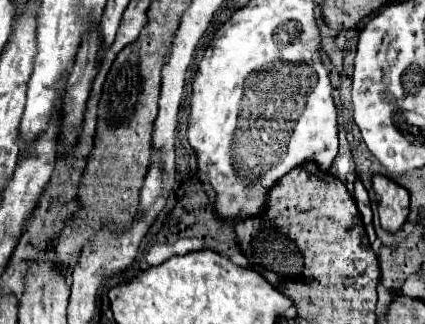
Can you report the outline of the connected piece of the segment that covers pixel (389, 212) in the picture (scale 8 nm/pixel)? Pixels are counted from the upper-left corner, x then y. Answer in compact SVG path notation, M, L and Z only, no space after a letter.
M373 175L373 191L379 197L381 227L395 233L401 229L409 215L409 193L385 175Z

